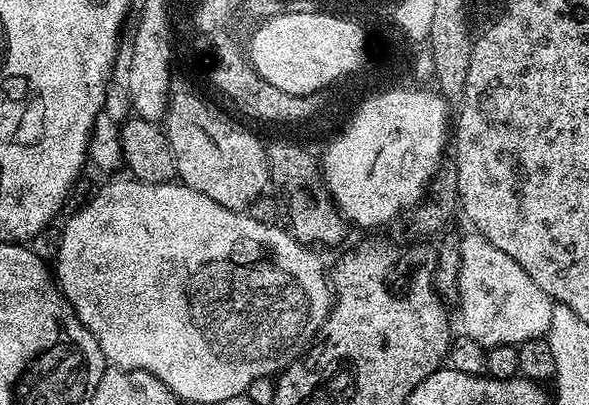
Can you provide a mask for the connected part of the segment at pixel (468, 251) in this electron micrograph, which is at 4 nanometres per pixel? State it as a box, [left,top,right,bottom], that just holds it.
[457,234,555,349]

